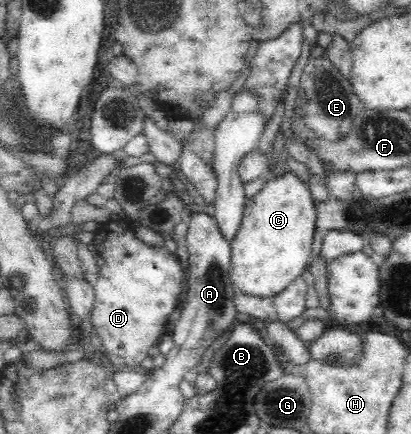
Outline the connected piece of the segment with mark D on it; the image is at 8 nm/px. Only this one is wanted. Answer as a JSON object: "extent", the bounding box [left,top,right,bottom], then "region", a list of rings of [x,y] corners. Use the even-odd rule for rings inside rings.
{"extent":[91,218,183,369],"region":[[[112,218],[96,225],[92,249],[102,255],[105,266],[95,284],[91,325],[102,350],[120,356],[126,369],[142,369],[148,349],[170,330],[171,318],[179,308],[183,269],[175,253],[165,247],[148,246],[136,237],[128,218]]]}

